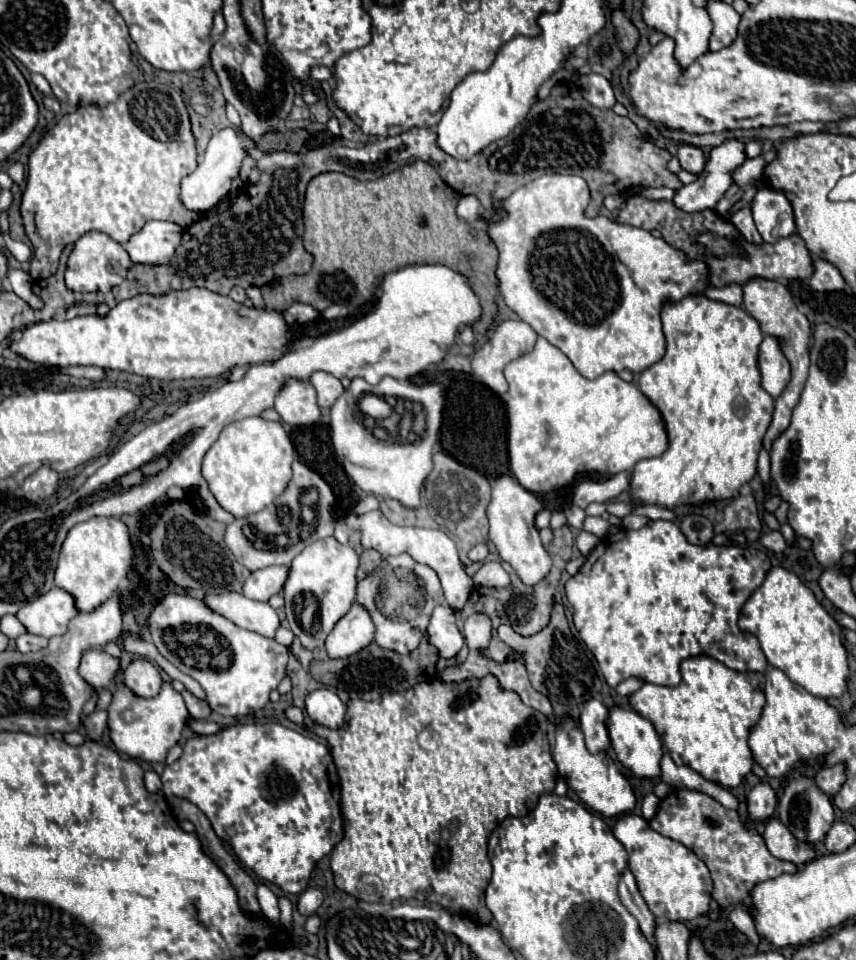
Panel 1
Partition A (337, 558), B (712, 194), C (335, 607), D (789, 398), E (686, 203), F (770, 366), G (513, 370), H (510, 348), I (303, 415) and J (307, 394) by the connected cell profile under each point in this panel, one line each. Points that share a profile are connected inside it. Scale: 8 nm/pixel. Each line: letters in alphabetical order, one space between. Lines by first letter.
A C
B E
D
F
G
H
I J

